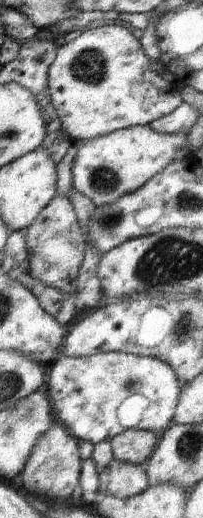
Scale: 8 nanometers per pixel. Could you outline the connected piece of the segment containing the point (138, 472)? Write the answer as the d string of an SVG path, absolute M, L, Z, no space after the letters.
M115 459L99 470L98 476L99 496L113 495L127 499L151 487L144 466L126 464Z

